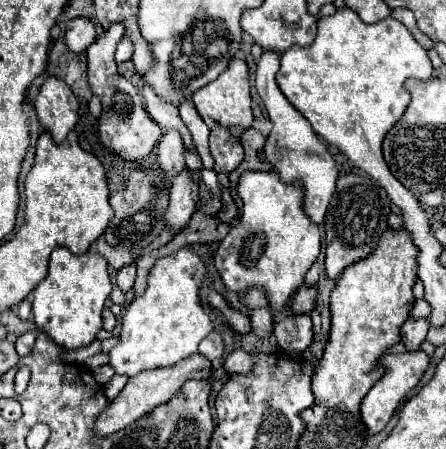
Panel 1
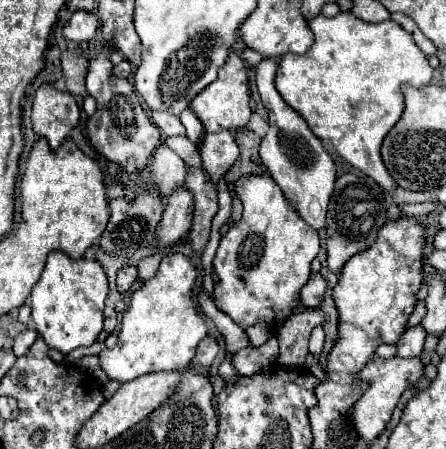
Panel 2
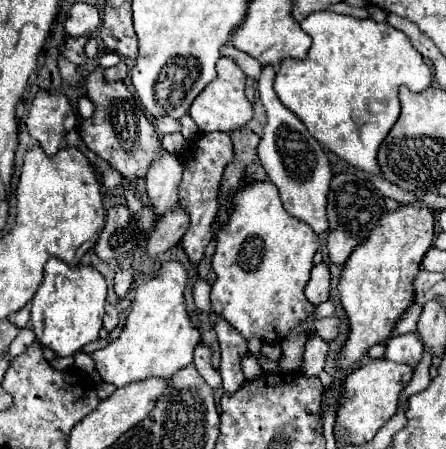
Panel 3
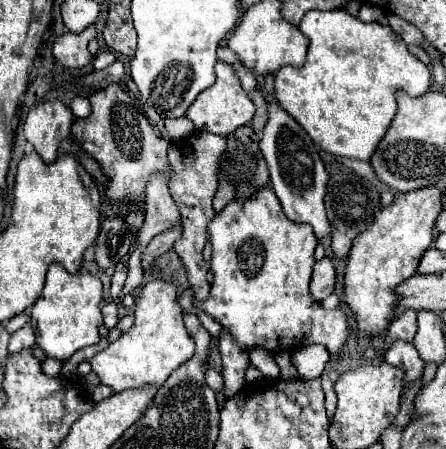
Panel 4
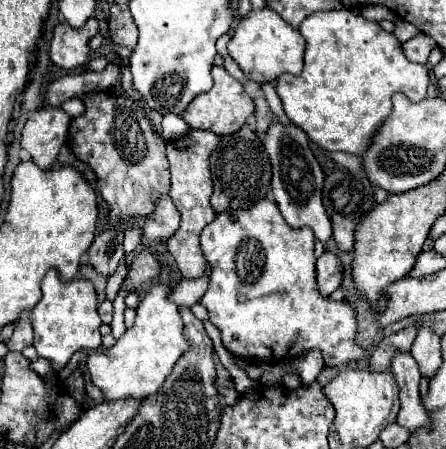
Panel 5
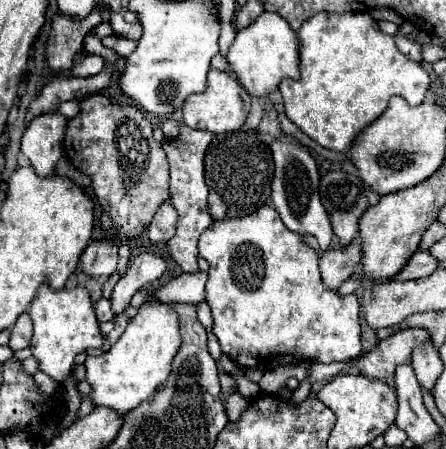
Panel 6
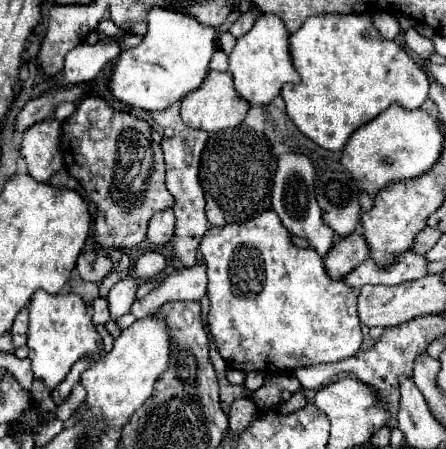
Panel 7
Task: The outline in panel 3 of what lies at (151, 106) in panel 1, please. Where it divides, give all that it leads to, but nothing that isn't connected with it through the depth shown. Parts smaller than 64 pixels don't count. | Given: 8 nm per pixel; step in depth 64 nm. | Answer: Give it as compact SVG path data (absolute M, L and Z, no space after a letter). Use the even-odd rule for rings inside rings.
M162 116L156 120L156 128L160 134L170 134L170 132L180 132L180 122L168 116Z

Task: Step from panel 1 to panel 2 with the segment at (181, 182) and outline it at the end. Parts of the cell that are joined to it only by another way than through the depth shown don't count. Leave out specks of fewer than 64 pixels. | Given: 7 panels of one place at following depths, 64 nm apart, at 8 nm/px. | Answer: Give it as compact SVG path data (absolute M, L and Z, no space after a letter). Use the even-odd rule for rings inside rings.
M178 186L166 202L166 210L158 228L158 248L166 248L180 240L192 228L192 194L188 188Z

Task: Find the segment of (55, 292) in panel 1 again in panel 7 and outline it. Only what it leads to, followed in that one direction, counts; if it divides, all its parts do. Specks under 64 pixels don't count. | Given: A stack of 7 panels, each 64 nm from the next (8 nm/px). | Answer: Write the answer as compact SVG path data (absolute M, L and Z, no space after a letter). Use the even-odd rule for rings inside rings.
M38 290L32 296L28 350L34 378L42 378L48 388L56 388L66 378L76 360L102 350L102 338L96 332L92 316L88 314L88 306L80 294L48 294L44 290Z

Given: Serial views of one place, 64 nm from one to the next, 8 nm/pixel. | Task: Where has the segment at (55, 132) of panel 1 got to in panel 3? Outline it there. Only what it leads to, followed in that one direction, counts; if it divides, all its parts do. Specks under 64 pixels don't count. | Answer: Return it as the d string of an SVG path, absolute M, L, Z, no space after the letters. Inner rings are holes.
M40 90L32 102L26 126L30 136L40 142L44 152L54 156L66 134L78 126L78 114L64 94Z

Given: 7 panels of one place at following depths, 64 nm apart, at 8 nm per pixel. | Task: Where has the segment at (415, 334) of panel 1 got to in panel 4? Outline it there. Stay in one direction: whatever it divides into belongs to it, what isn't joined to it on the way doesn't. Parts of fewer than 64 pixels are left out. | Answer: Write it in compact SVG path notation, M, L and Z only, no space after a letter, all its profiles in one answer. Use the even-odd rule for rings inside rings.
M394 340L390 348L384 352L384 360L408 372L408 380L404 380L404 386L412 384L418 378L418 374L422 374L424 370L424 360L420 358L416 346L406 340Z

